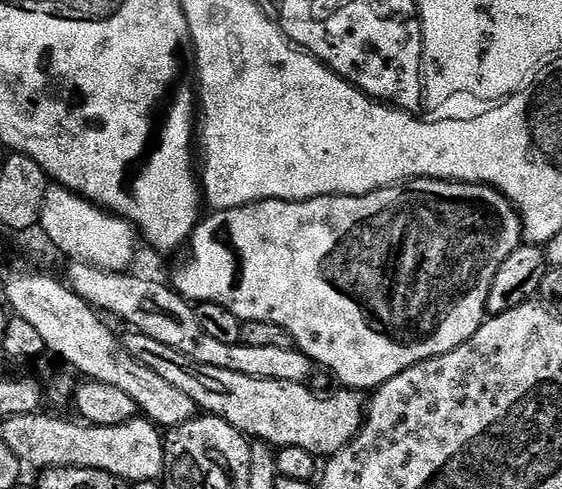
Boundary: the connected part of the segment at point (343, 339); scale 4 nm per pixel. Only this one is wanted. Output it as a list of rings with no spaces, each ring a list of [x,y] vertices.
[[[409,179],[407,183],[395,183],[393,187],[380,187],[377,191],[371,191],[365,195],[323,195],[322,197],[314,197],[313,199],[304,199],[302,202],[286,201],[285,199],[267,199],[266,201],[258,201],[257,203],[247,203],[241,207],[234,209],[226,209],[225,211],[212,211],[205,214],[192,230],[190,246],[187,248],[188,260],[181,265],[176,271],[176,276],[170,279],[171,286],[184,299],[197,303],[213,303],[214,305],[222,305],[226,309],[230,309],[230,313],[234,313],[234,317],[238,317],[241,321],[249,323],[250,321],[270,321],[274,325],[282,325],[282,329],[286,329],[286,333],[290,333],[293,344],[306,357],[312,359],[313,364],[329,367],[336,374],[337,384],[343,385],[345,388],[358,391],[361,393],[371,392],[373,389],[382,386],[386,381],[390,381],[390,377],[398,377],[398,373],[402,373],[406,369],[410,369],[415,363],[421,363],[427,359],[433,359],[439,355],[445,355],[454,350],[458,345],[462,345],[466,341],[470,341],[470,337],[474,337],[474,333],[478,333],[478,329],[484,324],[486,312],[488,310],[488,297],[490,295],[490,285],[494,285],[494,277],[498,273],[498,269],[502,269],[502,261],[506,261],[506,257],[510,257],[510,253],[514,253],[514,249],[518,249],[522,245],[522,224],[520,222],[520,212],[509,201],[507,197],[494,187],[489,187],[486,183],[455,183],[453,179]]]

